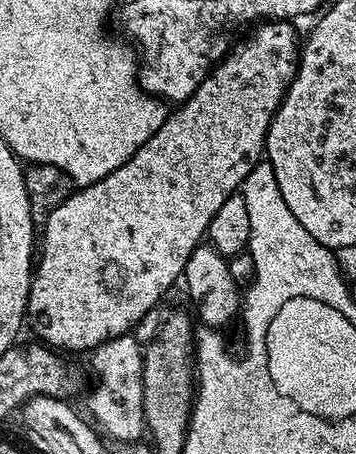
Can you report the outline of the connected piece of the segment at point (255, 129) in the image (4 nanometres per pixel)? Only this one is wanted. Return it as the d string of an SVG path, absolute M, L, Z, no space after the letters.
M270 19L259 24L255 28L258 30L254 33L254 41L246 41L243 45L235 44L206 76L204 83L200 83L200 87L196 87L196 91L190 98L175 108L178 109L175 113L173 110L167 116L160 131L156 131L156 135L152 135L152 139L148 139L148 143L144 143L144 147L140 147L140 151L136 151L136 155L132 155L132 159L128 159L128 163L124 163L124 167L112 171L112 175L104 175L104 179L100 179L96 183L81 186L77 191L71 193L68 199L64 199L64 203L60 203L55 209L51 209L45 214L46 230L43 233L41 230L40 233L40 256L37 258L36 268L32 273L30 294L26 304L26 312L29 320L31 322L34 320L34 333L38 336L35 338L39 342L45 343L55 351L63 351L62 349L67 349L70 353L80 353L84 349L93 351L99 345L108 343L112 339L127 336L133 330L130 329L133 325L135 328L143 319L155 312L153 309L157 307L158 300L177 281L179 284L184 267L188 263L188 255L192 255L194 248L203 244L204 238L207 236L212 223L212 215L216 215L216 211L220 211L224 199L239 192L238 184L241 181L243 184L249 178L251 169L263 160L270 120L276 115L282 102L282 94L289 87L290 80L293 79L294 73L298 69L300 45L298 37L290 25L293 24L286 19Z

